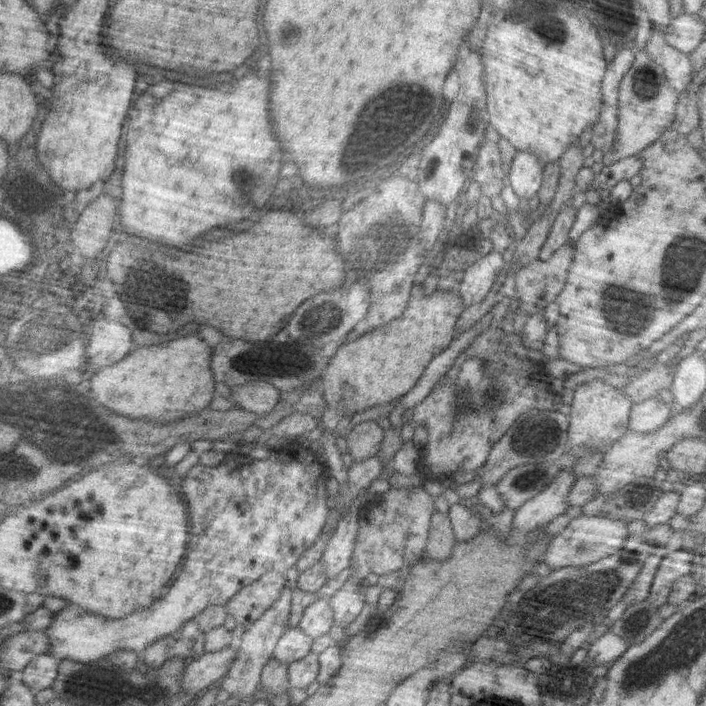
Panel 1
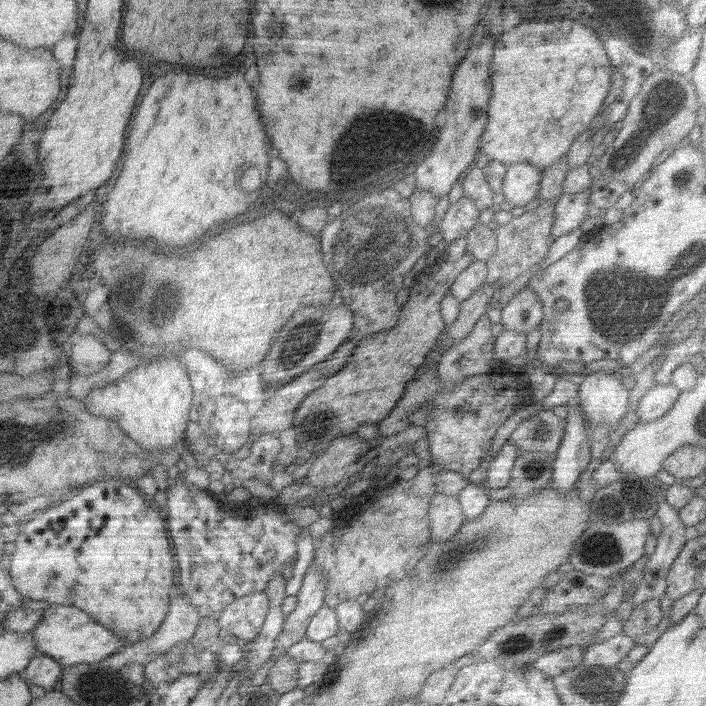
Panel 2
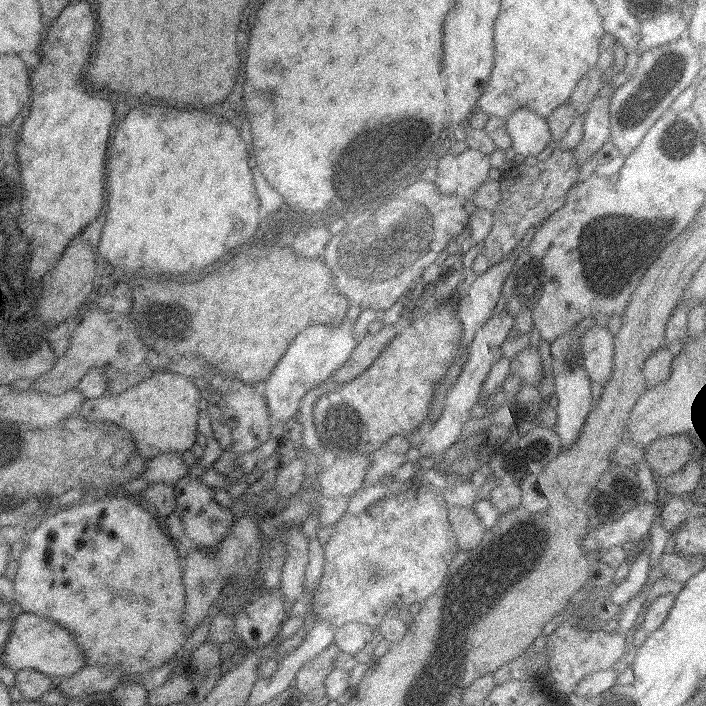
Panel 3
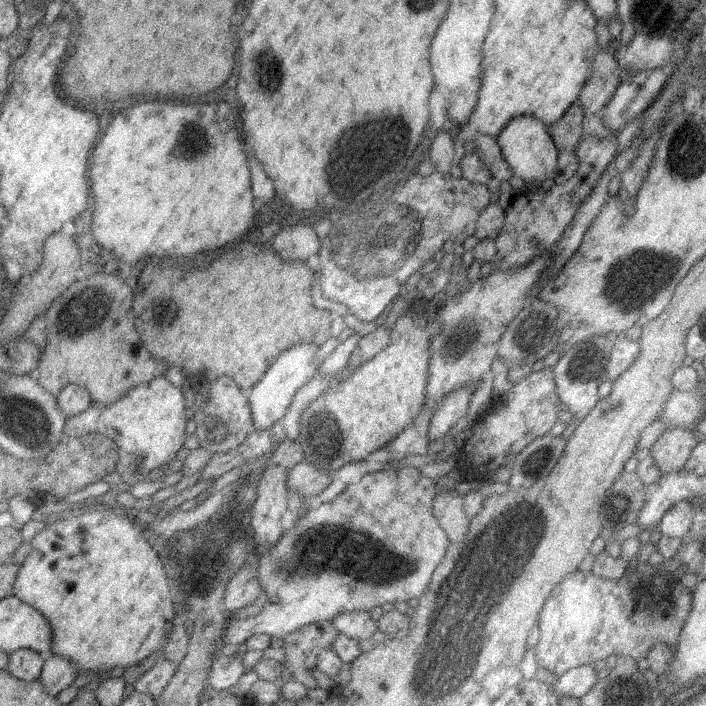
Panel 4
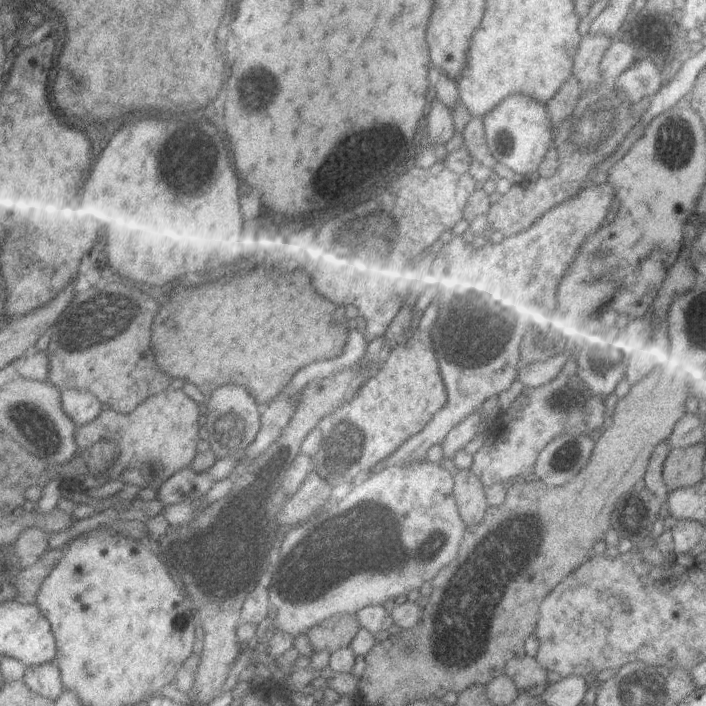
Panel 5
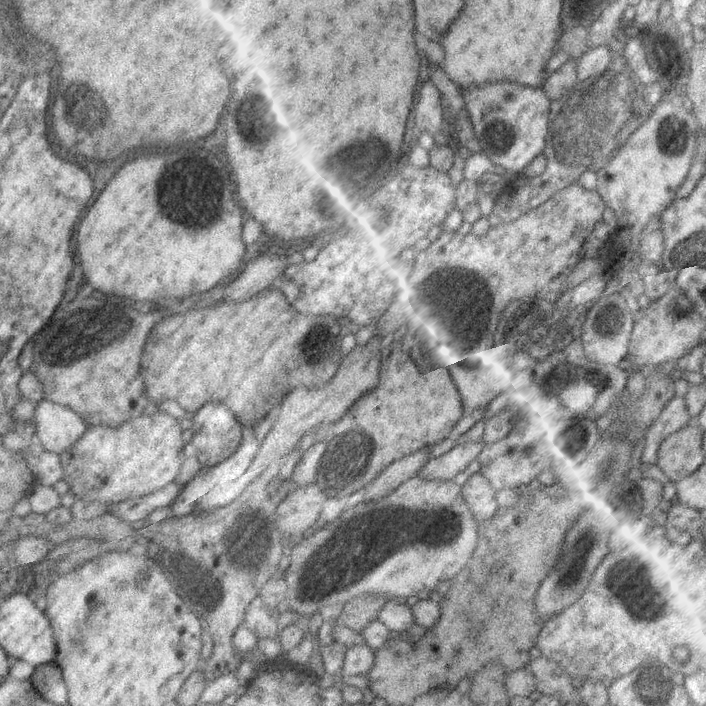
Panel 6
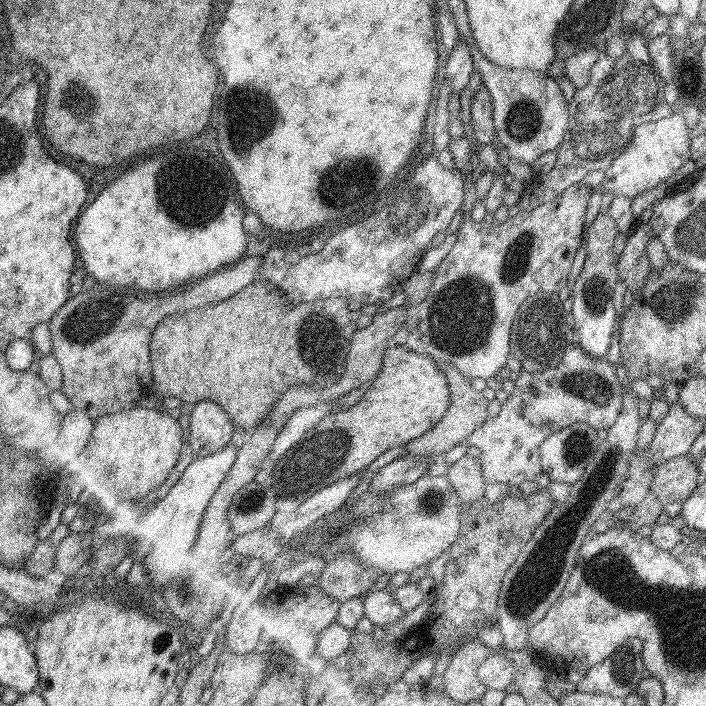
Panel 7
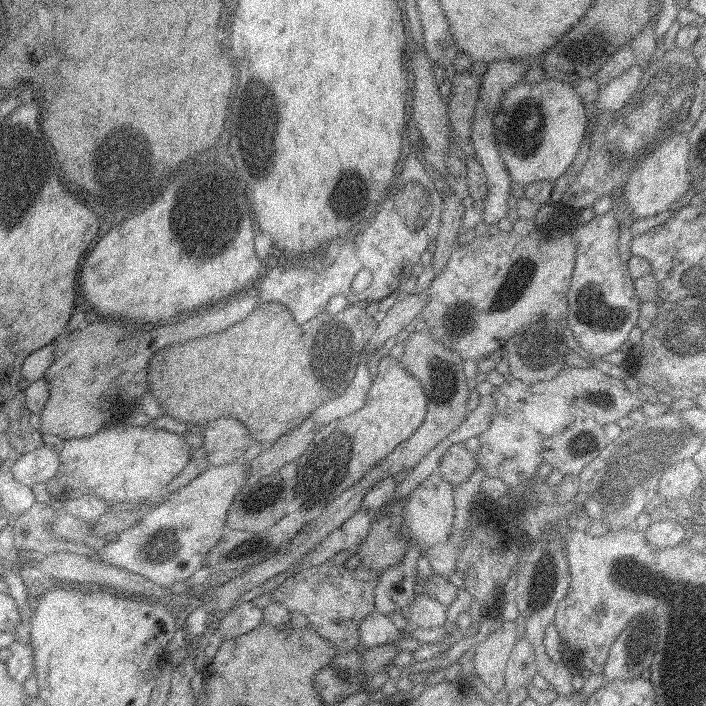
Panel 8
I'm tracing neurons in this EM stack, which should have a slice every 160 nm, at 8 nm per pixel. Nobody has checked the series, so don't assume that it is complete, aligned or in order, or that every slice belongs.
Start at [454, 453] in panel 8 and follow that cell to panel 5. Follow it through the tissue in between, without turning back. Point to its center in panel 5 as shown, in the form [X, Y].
[469, 494]

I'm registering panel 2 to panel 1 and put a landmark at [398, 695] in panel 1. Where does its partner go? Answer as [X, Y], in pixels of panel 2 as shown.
[388, 704]

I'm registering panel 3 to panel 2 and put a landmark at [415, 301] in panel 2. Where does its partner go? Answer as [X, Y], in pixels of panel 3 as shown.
[435, 300]

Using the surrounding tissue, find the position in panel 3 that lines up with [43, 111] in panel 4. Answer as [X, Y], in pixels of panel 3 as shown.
[56, 121]

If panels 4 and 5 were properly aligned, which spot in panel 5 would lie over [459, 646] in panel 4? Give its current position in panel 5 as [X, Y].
[461, 637]

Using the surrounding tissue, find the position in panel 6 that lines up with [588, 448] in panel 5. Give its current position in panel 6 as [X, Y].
[583, 433]

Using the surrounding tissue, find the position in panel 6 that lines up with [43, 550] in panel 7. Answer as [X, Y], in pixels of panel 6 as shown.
[23, 539]

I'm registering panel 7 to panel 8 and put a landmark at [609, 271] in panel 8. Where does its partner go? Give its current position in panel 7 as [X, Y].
[606, 228]

